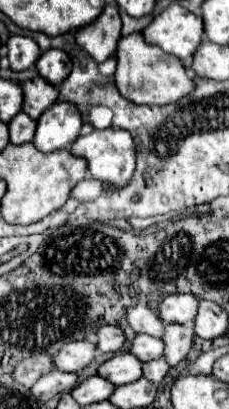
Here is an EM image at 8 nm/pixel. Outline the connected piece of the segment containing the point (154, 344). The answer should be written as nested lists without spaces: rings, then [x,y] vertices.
[[[137,335],[131,341],[129,351],[133,351],[133,355],[137,355],[141,361],[153,361],[153,359],[161,359],[163,351],[165,351],[165,343],[157,337],[149,337],[149,335]]]

